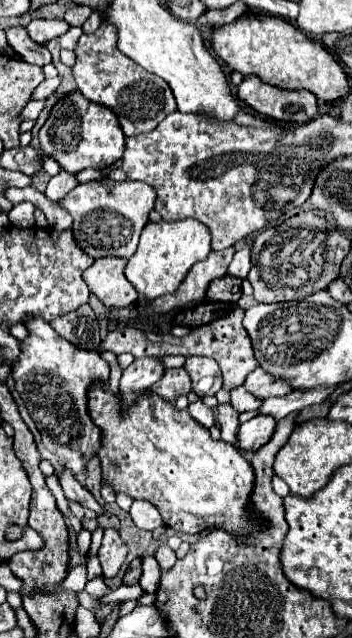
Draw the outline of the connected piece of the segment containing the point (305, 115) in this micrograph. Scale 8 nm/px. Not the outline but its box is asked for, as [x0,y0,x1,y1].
[237,76,317,124]

